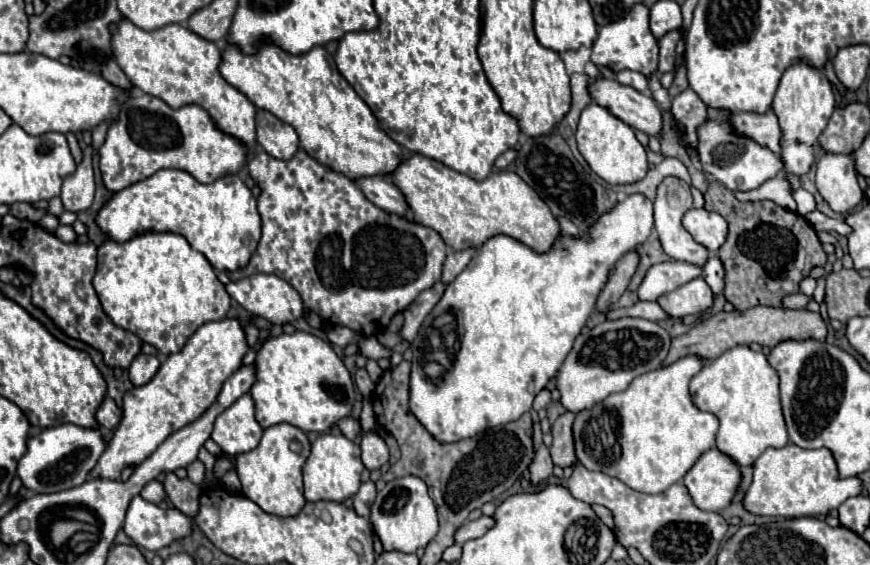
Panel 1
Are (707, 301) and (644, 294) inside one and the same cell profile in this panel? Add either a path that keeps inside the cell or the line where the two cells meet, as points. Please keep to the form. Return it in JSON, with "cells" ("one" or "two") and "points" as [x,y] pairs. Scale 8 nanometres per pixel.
{"cells":"two","points":[[657,301],[659,296],[672,292],[683,286],[683,284],[695,280],[695,278],[703,277]]}

